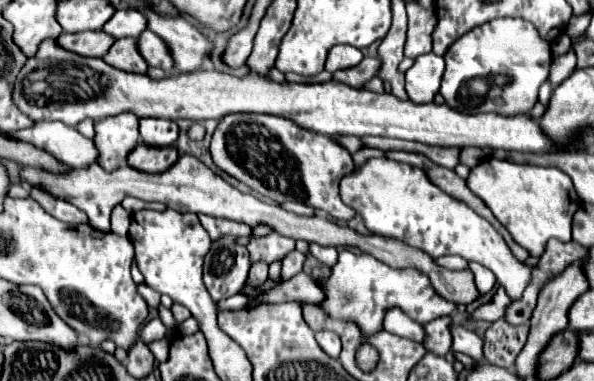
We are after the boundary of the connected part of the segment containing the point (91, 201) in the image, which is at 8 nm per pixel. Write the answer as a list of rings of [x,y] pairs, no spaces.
[[[180,156],[180,160],[172,168],[168,168],[166,172],[160,172],[160,174],[138,172],[130,166],[120,166],[112,172],[106,172],[106,170],[98,168],[98,164],[90,164],[88,168],[74,168],[74,172],[66,172],[66,176],[54,176],[54,172],[42,172],[40,168],[22,166],[20,168],[20,182],[30,184],[32,188],[42,188],[50,196],[56,196],[56,200],[66,200],[68,204],[74,204],[78,210],[86,212],[90,226],[102,230],[102,232],[111,232],[112,208],[118,206],[125,196],[136,196],[136,198],[148,200],[148,202],[164,202],[168,208],[174,208],[176,212],[222,216],[228,220],[244,222],[252,228],[258,224],[266,224],[274,232],[278,232],[282,236],[290,236],[296,240],[296,250],[306,256],[304,272],[314,282],[328,280],[330,268],[324,266],[320,260],[316,260],[310,254],[310,244],[306,244],[306,242],[316,242],[320,246],[334,246],[334,248],[342,246],[342,248],[358,248],[360,252],[372,252],[372,256],[376,260],[384,260],[392,268],[402,268],[402,264],[412,264],[416,270],[422,270],[430,278],[434,290],[444,300],[450,300],[454,304],[470,304],[478,298],[478,290],[474,286],[474,278],[472,278],[470,270],[446,270],[446,268],[436,266],[426,252],[422,252],[418,248],[410,248],[408,244],[402,244],[400,240],[378,236],[378,234],[364,236],[348,226],[338,226],[336,222],[330,222],[324,216],[298,216],[298,214],[282,210],[276,204],[262,202],[262,200],[254,198],[252,194],[242,194],[194,156]]]

